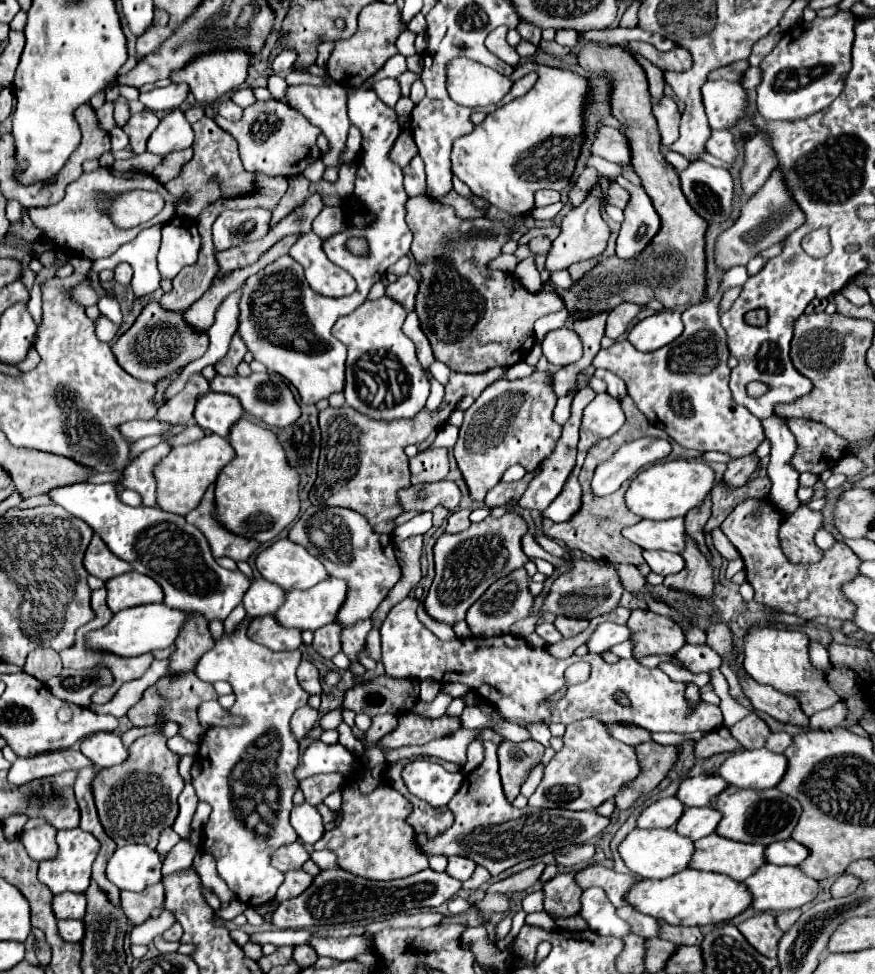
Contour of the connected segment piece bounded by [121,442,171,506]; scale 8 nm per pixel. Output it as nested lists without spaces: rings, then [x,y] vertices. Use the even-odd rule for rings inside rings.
[[[161,442],[155,448],[139,454],[123,472],[123,478],[121,478],[123,490],[135,490],[139,492],[145,506],[155,506],[155,480],[153,480],[152,471],[155,462],[161,456],[165,456],[169,450],[171,446],[167,442]]]

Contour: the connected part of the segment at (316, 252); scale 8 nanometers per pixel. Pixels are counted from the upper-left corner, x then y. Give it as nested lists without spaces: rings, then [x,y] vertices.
[[[305,232],[291,246],[289,254],[305,268],[309,286],[321,296],[347,296],[353,294],[357,284],[343,268],[331,264],[321,250],[321,238],[315,232]]]

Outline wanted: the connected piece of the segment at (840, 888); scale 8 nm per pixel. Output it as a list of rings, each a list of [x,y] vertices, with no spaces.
[[[839,876],[837,882],[831,886],[831,894],[833,894],[833,898],[849,896],[855,892],[857,886],[859,886],[859,880],[855,876]]]

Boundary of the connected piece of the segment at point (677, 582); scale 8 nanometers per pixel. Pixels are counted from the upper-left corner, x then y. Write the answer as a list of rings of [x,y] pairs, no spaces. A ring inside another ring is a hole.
[[[685,534],[685,550],[681,552],[685,560],[685,568],[679,574],[671,574],[665,578],[665,586],[693,592],[701,598],[709,598],[713,592],[713,568],[709,558],[699,550],[697,542]]]

